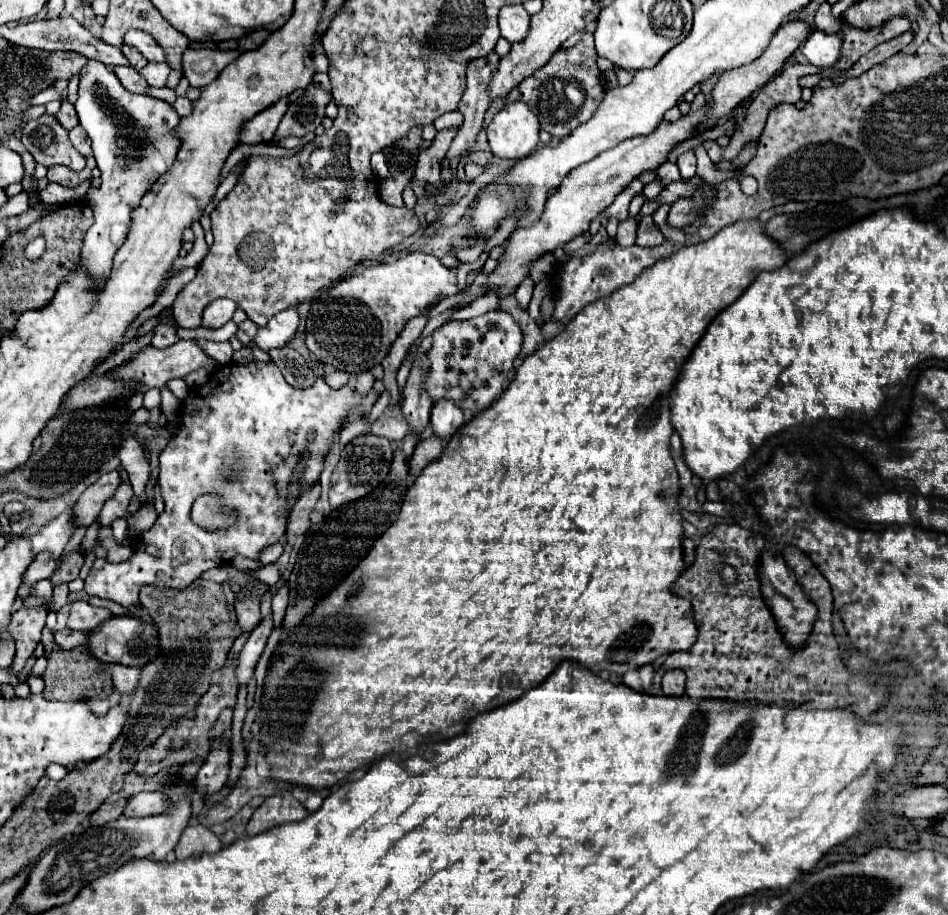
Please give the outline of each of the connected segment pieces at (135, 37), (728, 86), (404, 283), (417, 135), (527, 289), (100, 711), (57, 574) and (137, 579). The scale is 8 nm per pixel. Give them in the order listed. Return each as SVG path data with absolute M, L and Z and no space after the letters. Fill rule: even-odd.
M131 30L125 34L127 44L135 44L135 48L139 48L139 52L149 60L149 62L167 62L163 48L155 42L153 36L139 32L139 30Z
M789 20L787 24L783 24L783 28L779 30L779 34L773 36L771 44L767 46L767 52L763 52L763 56L759 56L759 60L747 64L747 66L739 66L733 70L727 70L721 74L719 82L715 84L713 92L711 92L711 112L709 112L709 126L715 126L719 120L727 118L745 98L749 98L755 90L759 90L763 84L767 84L781 68L783 64L791 58L791 54L799 48L799 44L807 38L809 34L809 24L803 20Z
M409 252L401 256L395 262L385 262L377 266L365 268L361 274L349 276L335 286L323 290L317 294L317 298L311 302L311 310L307 316L305 326L305 344L309 352L323 364L331 364L337 370L361 374L365 370L371 370L373 366L381 364L387 356L391 344L413 316L419 316L423 310L431 308L439 298L455 296L457 294L457 274L449 268L445 268L439 258L423 252Z
M411 128L409 134L391 146L383 148L383 154L387 158L387 168L391 172L409 172L413 174L417 156L419 156L419 146L421 146L421 128Z
M527 276L527 278L523 280L523 284L521 284L521 286L517 288L517 292L515 292L517 304L519 304L523 310L527 310L527 304L529 304L531 296L533 296L533 280Z
M113 690L113 694L107 696L107 698L93 698L93 700L87 700L87 706L89 706L89 710L95 712L97 716L105 716L109 708L113 708L113 706L119 704L119 700L121 700L121 694L119 694L117 690Z
M77 548L75 552L71 552L67 556L65 562L61 562L57 566L57 570L53 572L53 586L59 586L59 584L65 584L65 582L71 582L79 576L79 570L81 570L81 564L83 564L83 554L81 554L81 548Z
M249 362L249 364L225 364L211 372L209 380L203 386L189 388L187 398L181 402L179 424L181 430L171 436L169 444L159 456L161 472L159 472L159 488L165 500L165 510L159 514L155 524L141 534L141 548L135 550L129 560L111 564L107 560L95 560L89 576L85 578L85 592L91 596L107 598L121 604L127 610L139 608L139 590L149 584L155 588L173 588L185 590L191 582L195 582L205 570L217 568L221 564L233 562L235 556L245 556L249 560L259 560L263 548L277 544L287 528L289 516L289 486L293 480L299 482L299 494L307 492L323 472L325 458L333 446L335 432L345 424L351 414L369 416L373 404L377 402L379 392L369 390L365 396L347 384L339 390L327 386L323 378L311 388L297 390L287 384L281 370L275 364L265 362ZM203 494L219 494L221 508L225 514L235 516L233 526L219 530L205 530L191 520L193 502ZM145 544L155 544L161 552L159 558L143 552Z

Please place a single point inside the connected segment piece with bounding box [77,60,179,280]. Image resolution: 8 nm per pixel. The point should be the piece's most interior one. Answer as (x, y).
(131, 133)

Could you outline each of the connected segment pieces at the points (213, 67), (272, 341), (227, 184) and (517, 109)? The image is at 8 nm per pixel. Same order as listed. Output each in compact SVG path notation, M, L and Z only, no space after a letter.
M187 48L187 52L183 52L185 78L189 80L191 86L203 88L203 86L211 84L219 76L219 72L227 64L231 64L237 56L239 56L239 52L235 52L235 50L217 52L217 50L191 50L191 48Z
M287 308L279 312L275 318L271 318L265 328L257 330L255 344L265 352L269 352L271 348L283 348L297 332L297 326L299 326L297 308Z
M237 166L229 170L229 176L227 176L227 178L221 182L221 186L217 188L217 194L215 194L215 198L213 198L213 204L219 204L219 202L231 192L231 188L235 186L235 182L237 182L237 174L235 174L235 170L237 170Z
M525 102L505 104L487 128L497 158L519 160L539 146L539 120Z

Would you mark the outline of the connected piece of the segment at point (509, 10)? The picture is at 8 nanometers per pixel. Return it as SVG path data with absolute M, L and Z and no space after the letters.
M503 6L499 12L501 36L509 42L519 42L529 32L529 14L523 6Z

